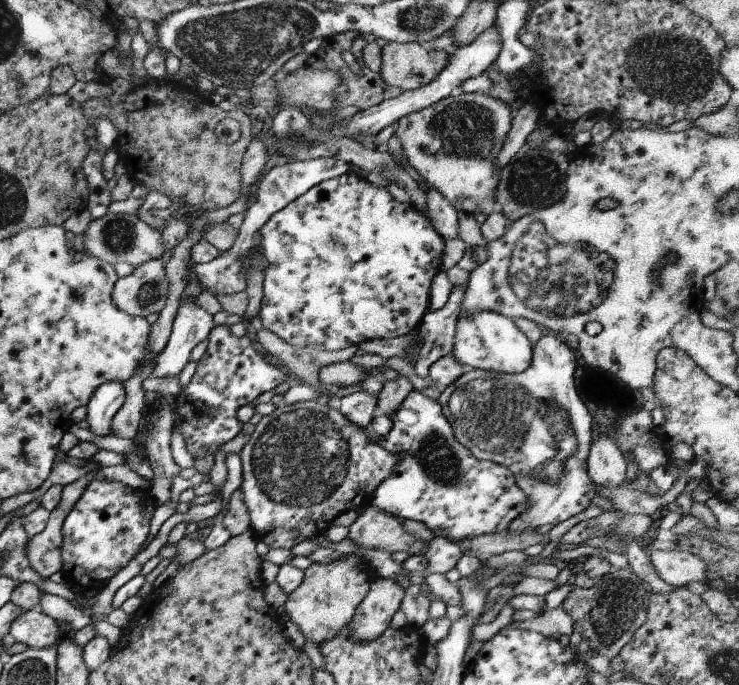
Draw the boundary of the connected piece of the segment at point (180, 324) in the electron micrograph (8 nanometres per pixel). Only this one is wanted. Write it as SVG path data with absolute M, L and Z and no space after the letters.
M191 264L188 265L188 269L190 270L190 280L180 297L180 306L176 311L167 343L165 344L163 351L159 354L159 357L156 359L155 367L151 374L155 377L179 375L179 372L181 372L185 367L185 364L189 361L193 347L197 346L199 342L207 339L214 326L212 322L213 318L205 312L205 310L193 305L192 298L201 292L201 284L199 284L199 280L194 276L194 273L191 270Z

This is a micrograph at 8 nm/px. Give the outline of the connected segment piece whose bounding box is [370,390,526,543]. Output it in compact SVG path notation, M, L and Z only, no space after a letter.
M412 390L398 410L387 417L391 420L391 429L385 436L378 436L376 442L391 455L401 455L402 458L393 468L392 474L375 488L370 505L402 521L422 522L431 532L443 531L443 537L454 543L481 534L508 534L508 525L526 507L524 492L518 488L509 469L488 461L476 460L461 446L443 417L441 406L429 393L421 394Z

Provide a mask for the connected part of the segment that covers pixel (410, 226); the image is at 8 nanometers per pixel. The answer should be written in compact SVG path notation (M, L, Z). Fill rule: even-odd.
M351 172L308 189L302 196L275 212L255 237L253 248L256 246L258 254L266 263L262 268L262 298L259 312L263 329L275 334L294 348L308 347L319 351L339 351L346 347L359 346L366 341L389 339L417 331L423 314L431 309L428 308L431 280L441 269L442 252L445 248L445 241L411 203L395 201L384 187L375 187L367 183L366 179L359 178Z

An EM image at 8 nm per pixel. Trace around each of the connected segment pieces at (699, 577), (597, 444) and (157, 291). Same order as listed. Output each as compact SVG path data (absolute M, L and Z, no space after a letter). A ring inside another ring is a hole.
M680 549L650 551L649 559L658 578L673 588L703 582L706 578L707 564Z
M599 433L598 437L592 440L586 466L589 479L602 489L619 487L626 480L626 457L607 433Z
M152 259L137 267L129 276L119 278L113 286L111 301L133 317L159 313L166 302L168 279L162 261Z

